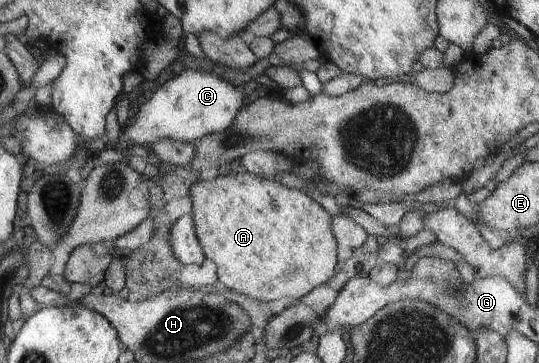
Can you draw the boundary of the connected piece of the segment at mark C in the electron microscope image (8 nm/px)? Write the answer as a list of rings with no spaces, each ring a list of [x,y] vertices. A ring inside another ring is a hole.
[[[194,69],[181,71],[165,85],[161,85],[144,103],[133,121],[125,129],[125,139],[133,145],[149,145],[164,138],[180,142],[194,142],[207,134],[227,129],[241,109],[247,92],[231,85],[223,78]]]

